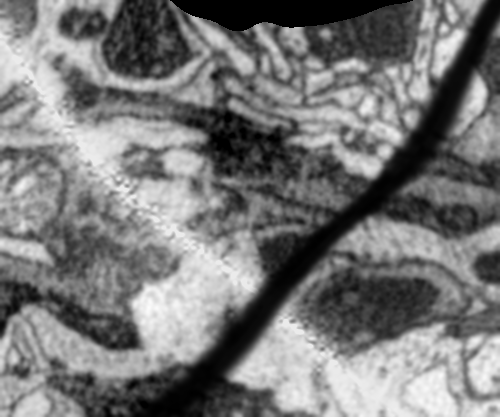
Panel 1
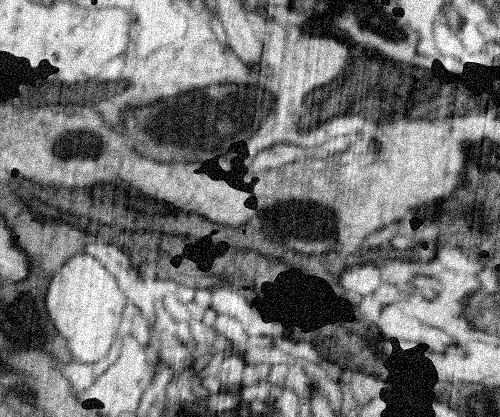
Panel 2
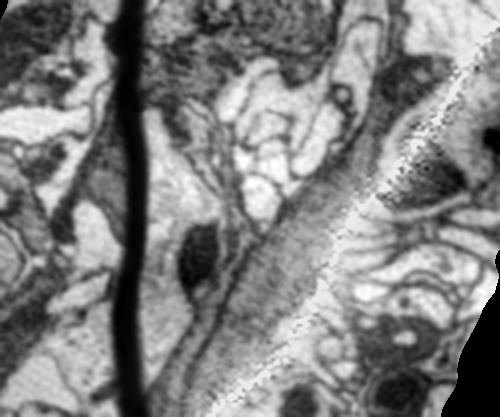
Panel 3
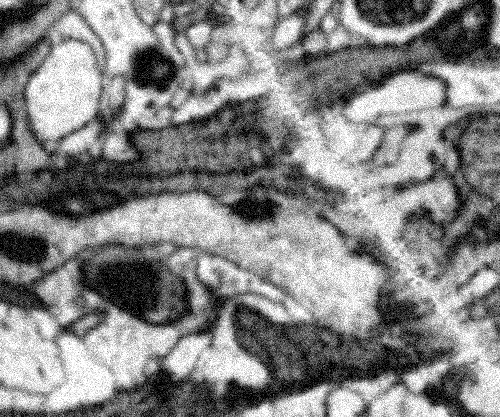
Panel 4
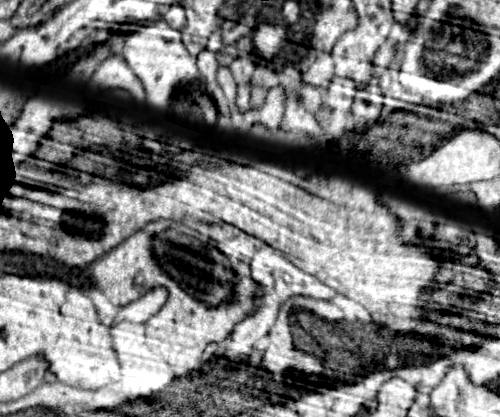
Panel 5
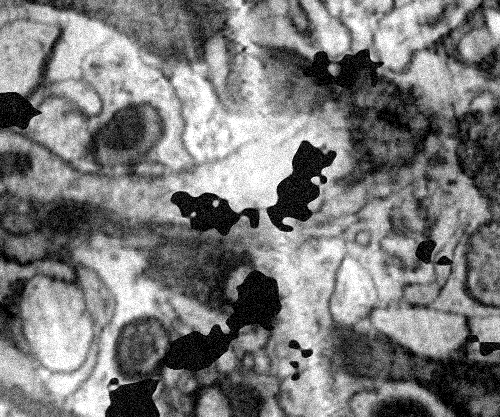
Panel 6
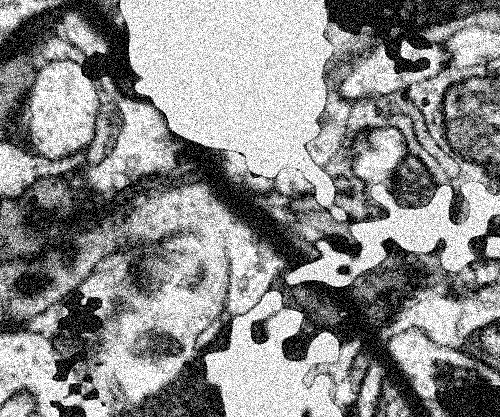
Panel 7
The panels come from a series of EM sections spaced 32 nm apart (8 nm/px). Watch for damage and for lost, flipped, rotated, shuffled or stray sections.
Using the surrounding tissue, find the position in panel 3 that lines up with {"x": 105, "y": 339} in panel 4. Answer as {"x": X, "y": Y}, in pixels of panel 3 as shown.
{"x": 91, "y": 371}

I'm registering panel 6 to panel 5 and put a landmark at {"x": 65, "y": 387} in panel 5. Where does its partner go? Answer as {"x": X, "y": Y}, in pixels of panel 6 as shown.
{"x": 3, "y": 23}

